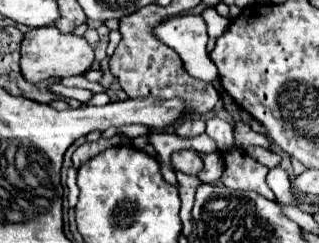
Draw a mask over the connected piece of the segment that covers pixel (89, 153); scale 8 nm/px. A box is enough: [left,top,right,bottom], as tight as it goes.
[73,135,129,167]

